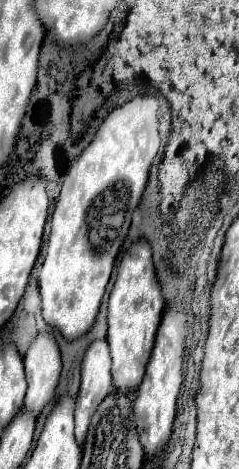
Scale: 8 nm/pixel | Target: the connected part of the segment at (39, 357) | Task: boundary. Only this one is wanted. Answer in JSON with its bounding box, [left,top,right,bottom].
[23,332,61,414]

